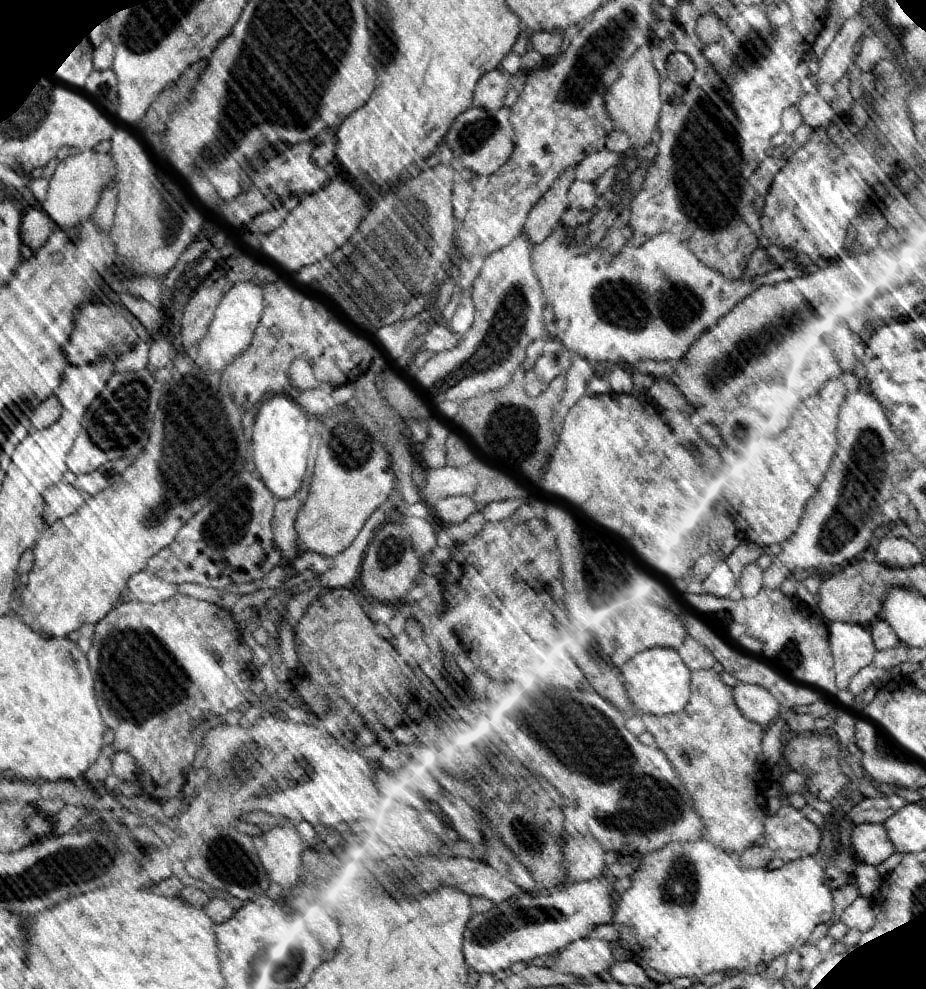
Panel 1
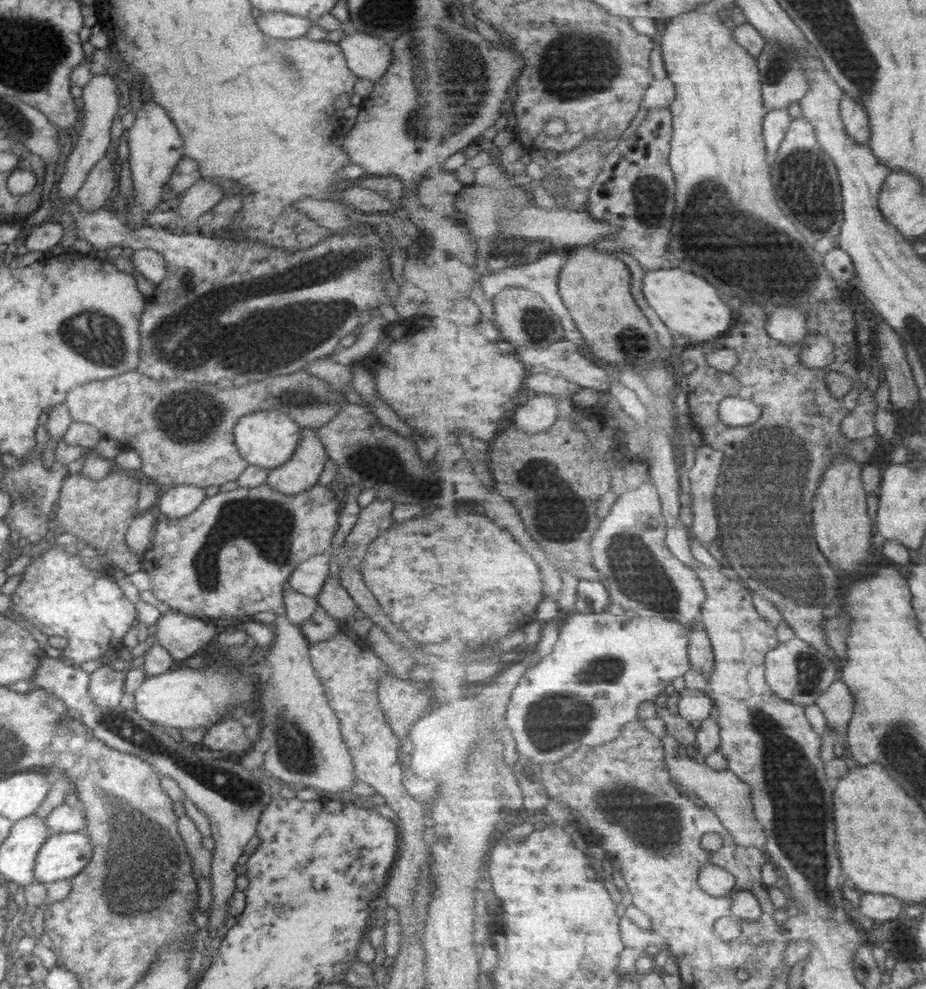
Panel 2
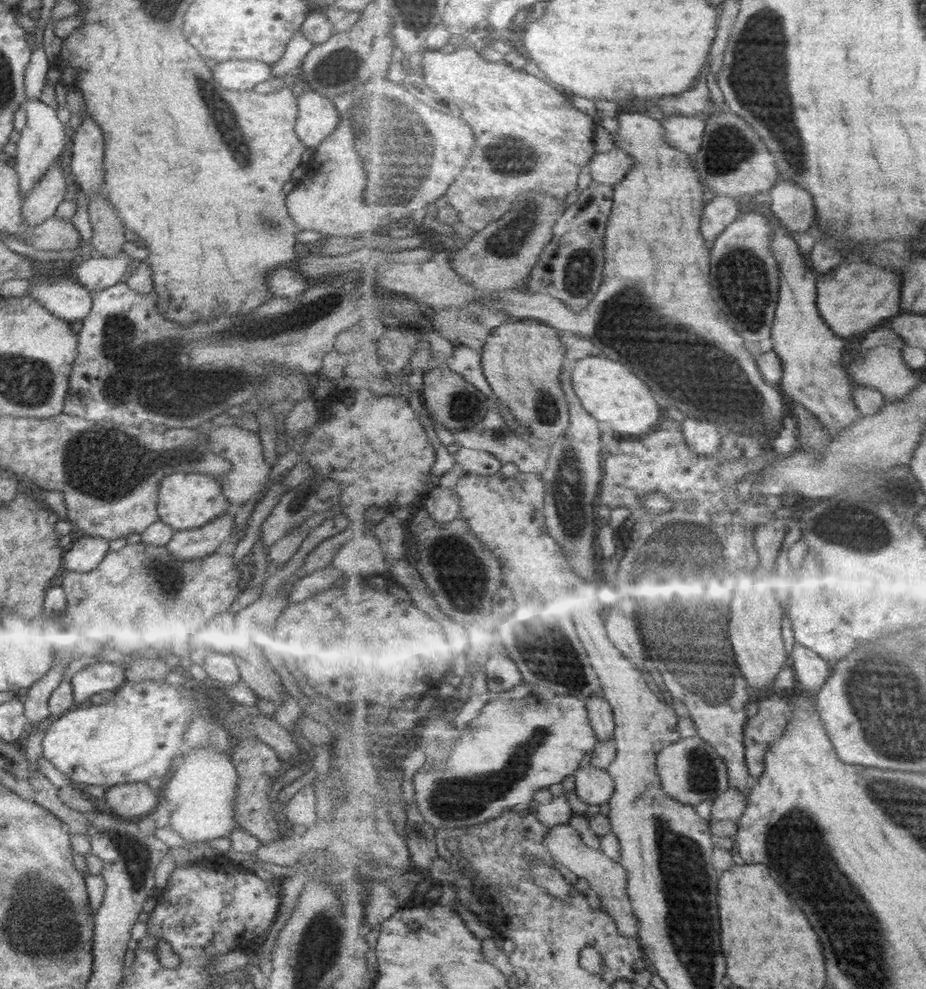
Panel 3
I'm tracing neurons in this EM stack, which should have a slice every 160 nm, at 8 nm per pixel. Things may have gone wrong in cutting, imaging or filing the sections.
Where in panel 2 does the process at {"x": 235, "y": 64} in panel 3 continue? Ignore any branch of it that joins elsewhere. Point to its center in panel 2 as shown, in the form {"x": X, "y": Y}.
{"x": 281, "y": 26}

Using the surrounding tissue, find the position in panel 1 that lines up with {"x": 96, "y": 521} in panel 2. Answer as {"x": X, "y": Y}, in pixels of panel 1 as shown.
{"x": 829, "y": 757}

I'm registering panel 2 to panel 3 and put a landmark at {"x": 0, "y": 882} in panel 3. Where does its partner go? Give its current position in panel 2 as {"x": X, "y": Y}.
{"x": 109, "y": 843}

